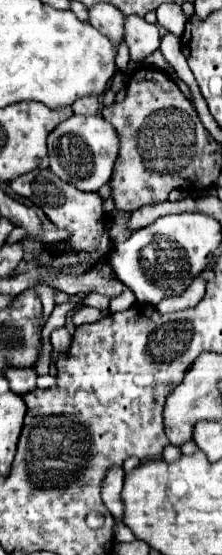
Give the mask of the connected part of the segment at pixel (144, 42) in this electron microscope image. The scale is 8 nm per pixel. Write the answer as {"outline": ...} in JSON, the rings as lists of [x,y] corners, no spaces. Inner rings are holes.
{"outline":[[[125,16],[125,44],[129,48],[131,60],[137,64],[143,64],[147,56],[151,56],[155,50],[159,50],[159,30],[155,24],[145,22],[141,16]]]}

